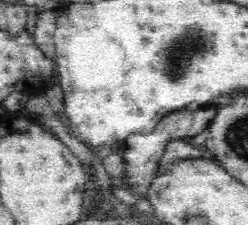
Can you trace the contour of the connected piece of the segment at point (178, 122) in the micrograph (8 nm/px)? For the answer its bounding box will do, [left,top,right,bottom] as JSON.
[121,107,218,198]

